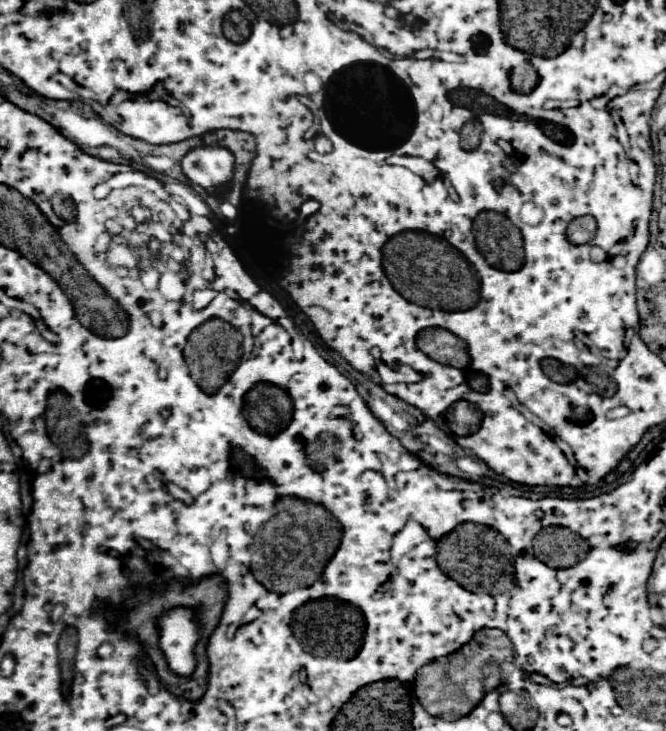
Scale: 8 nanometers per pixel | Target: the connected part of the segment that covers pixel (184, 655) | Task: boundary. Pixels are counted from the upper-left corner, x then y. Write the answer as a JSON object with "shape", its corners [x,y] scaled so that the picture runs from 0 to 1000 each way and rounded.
{"shape":[[[261,833],[240,844],[240,885],[249,896],[255,918],[285,923],[291,915],[291,885],[297,877],[297,858],[282,833]]]}

